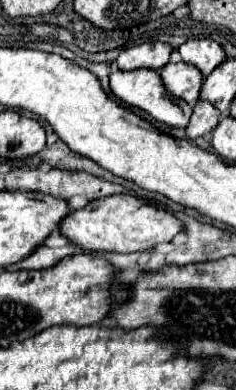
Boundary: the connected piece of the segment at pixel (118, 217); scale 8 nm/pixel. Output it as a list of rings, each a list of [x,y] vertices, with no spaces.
[[[115,194],[103,200],[93,200],[89,206],[71,212],[63,224],[61,234],[85,250],[93,252],[143,252],[151,250],[155,244],[171,242],[175,234],[183,232],[185,224],[177,220],[171,212],[151,206],[149,202],[129,196]]]

